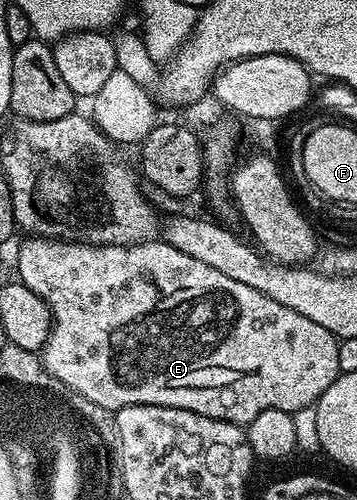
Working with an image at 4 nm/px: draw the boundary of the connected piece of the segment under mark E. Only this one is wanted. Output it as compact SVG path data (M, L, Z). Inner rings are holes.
M32 235L28 237L29 241L21 243L16 253L16 269L20 272L20 284L30 287L30 291L42 298L52 312L52 332L48 334L48 342L42 350L44 369L55 379L60 379L66 387L100 407L113 411L131 405L174 407L246 427L258 419L262 411L277 409L295 415L307 410L320 400L326 387L330 387L330 383L334 383L341 374L338 367L340 341L333 333L326 331L326 327L318 327L314 319L306 319L306 315L290 311L290 307L284 307L270 295L262 295L262 291L254 291L254 287L246 287L246 283L237 283L222 275L222 271L214 271L214 267L206 267L206 263L186 255L186 251L178 251L178 247L169 245L163 239L143 241L137 245L87 245L84 241L51 241L42 236L46 235Z

